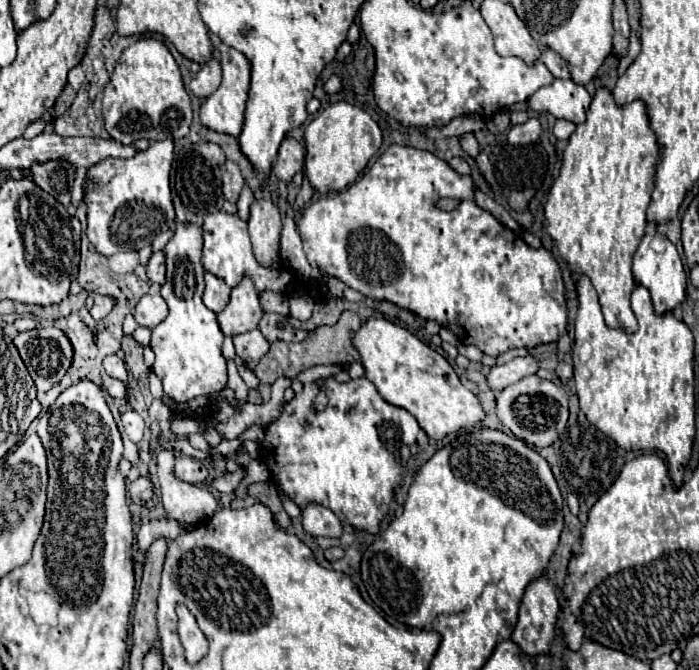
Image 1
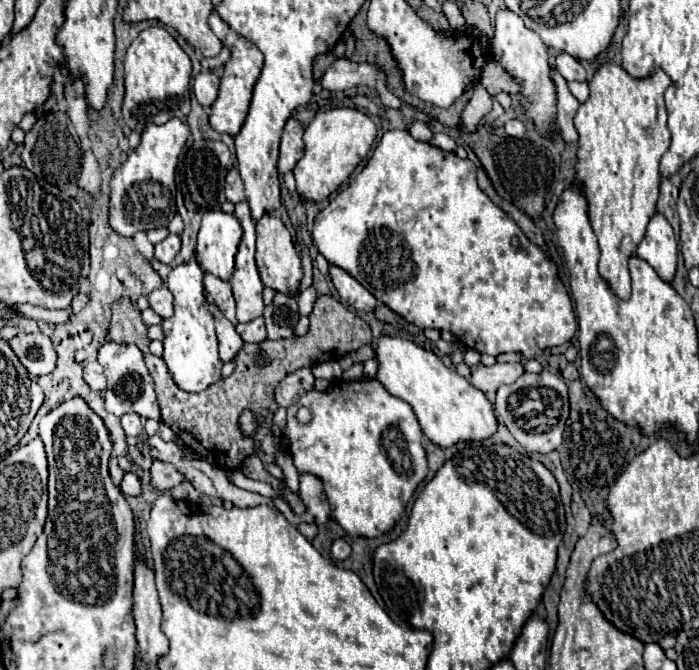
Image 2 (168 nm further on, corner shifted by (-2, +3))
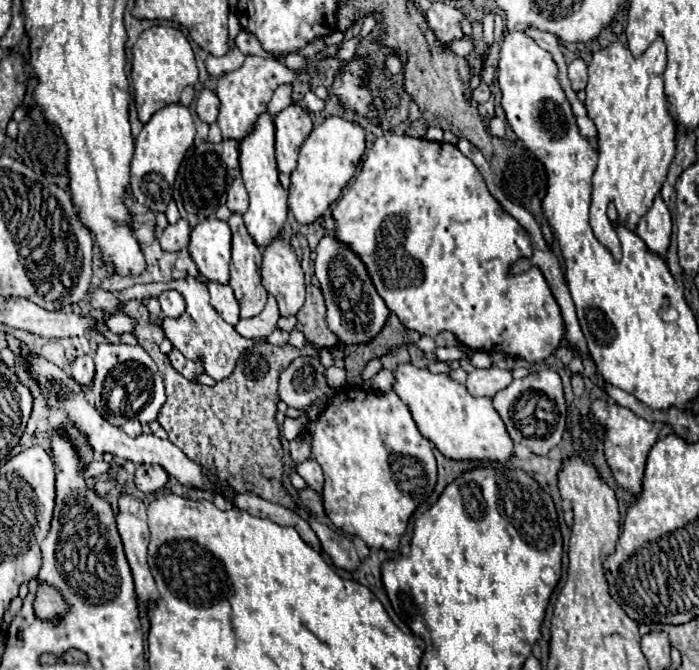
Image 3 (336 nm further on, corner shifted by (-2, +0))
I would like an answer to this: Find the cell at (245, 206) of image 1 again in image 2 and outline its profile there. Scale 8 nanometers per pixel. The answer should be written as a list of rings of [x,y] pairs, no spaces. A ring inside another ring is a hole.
[[[246,202],[236,204],[236,218],[244,228],[242,242],[236,254],[236,268],[230,280],[234,298],[236,298],[236,318],[238,322],[252,322],[254,318],[262,316],[264,302],[262,302],[262,280],[254,260],[254,220],[250,216],[250,208]]]

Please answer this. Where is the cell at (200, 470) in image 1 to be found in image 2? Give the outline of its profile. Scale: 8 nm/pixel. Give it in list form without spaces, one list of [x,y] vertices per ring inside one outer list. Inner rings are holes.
[[[156,460],[152,464],[150,474],[152,474],[152,484],[158,490],[172,490],[174,486],[184,482],[184,476],[180,476],[180,470],[174,464],[168,464],[162,460]]]

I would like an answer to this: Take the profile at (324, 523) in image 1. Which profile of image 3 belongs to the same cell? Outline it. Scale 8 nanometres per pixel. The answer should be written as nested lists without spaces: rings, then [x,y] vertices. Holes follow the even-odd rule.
[[[306,459],[304,463],[300,463],[296,467],[296,471],[308,483],[310,489],[322,491],[322,487],[324,487],[324,473],[322,473],[322,467],[314,459]]]

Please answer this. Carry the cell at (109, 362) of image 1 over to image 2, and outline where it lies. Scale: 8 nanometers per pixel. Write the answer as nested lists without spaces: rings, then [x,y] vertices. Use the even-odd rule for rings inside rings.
[[[106,342],[98,352],[98,362],[104,366],[104,372],[108,378],[108,388],[106,388],[106,410],[108,412],[116,416],[122,416],[126,412],[136,412],[144,418],[154,418],[160,422],[160,410],[156,404],[152,376],[144,364],[142,352],[134,344]]]

